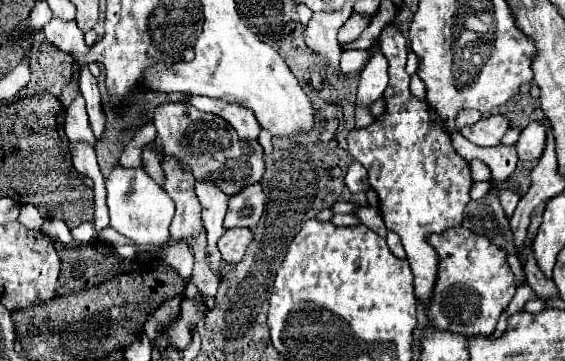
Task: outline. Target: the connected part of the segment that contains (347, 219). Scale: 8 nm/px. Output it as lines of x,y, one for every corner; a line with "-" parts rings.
335,214
331,222
337,226
359,226
361,224
361,220
355,214

